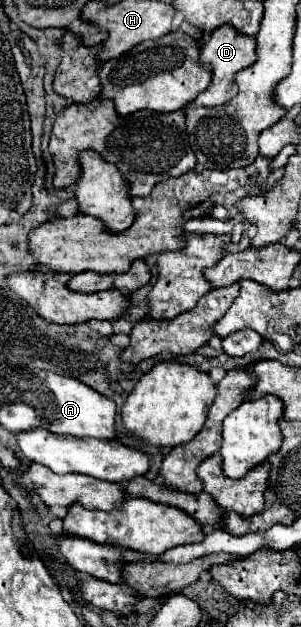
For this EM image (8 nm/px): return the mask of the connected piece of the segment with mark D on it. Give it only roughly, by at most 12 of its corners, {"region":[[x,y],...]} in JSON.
{"region":[[213,30],[201,62],[211,86],[189,106],[213,108],[235,96],[235,74],[255,62],[255,38]]}

